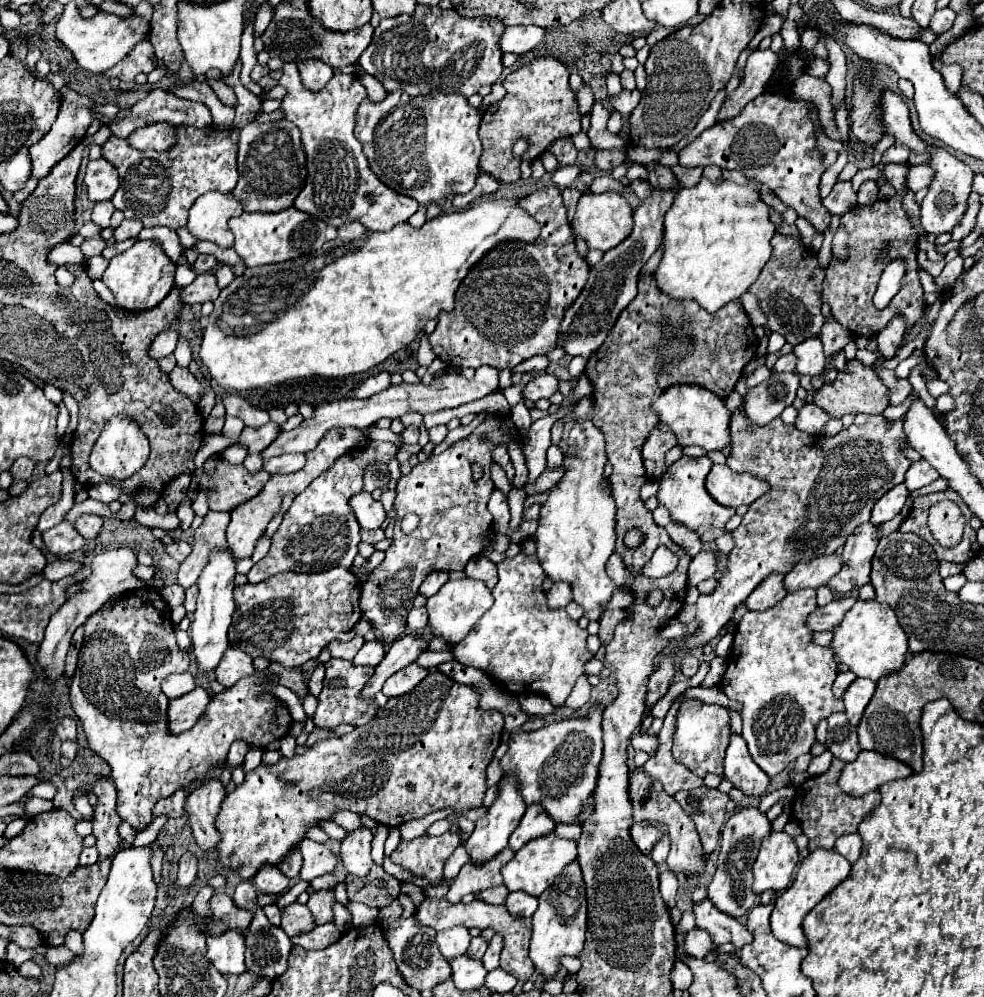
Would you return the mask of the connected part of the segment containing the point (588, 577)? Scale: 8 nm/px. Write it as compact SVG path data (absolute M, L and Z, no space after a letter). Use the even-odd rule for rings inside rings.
M590 419L578 421L570 431L568 445L572 459L564 461L564 477L560 479L560 485L552 489L540 511L540 525L534 533L534 539L538 559L546 575L552 581L570 583L572 597L584 609L584 615L590 621L598 621L614 591L614 583L606 575L604 565L614 553L616 541L616 505L614 499L602 489L602 471L606 465L604 435Z

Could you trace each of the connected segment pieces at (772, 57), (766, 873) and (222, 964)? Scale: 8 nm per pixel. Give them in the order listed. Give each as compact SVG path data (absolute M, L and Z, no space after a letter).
M752 51L746 61L746 73L740 87L724 101L718 121L726 121L740 113L740 109L752 101L754 97L762 95L766 81L778 67L778 55L774 51Z
M784 831L774 833L762 841L760 853L754 861L752 873L754 893L764 893L768 889L782 891L790 885L792 873L798 865L798 849L794 845L794 839L788 837Z
M224 933L222 937L206 939L206 957L222 975L240 975L246 971L244 965L244 935Z

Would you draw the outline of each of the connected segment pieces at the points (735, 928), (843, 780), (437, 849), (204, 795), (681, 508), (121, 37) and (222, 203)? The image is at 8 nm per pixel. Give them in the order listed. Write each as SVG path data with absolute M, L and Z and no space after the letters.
M708 899L702 901L700 905L694 905L694 917L696 917L696 927L704 929L710 933L714 945L722 943L734 943L736 949L752 941L752 933L734 917L720 913Z
M860 751L856 761L844 765L838 785L844 793L860 797L880 789L882 783L904 779L912 773L914 771L910 765L904 765L894 757L884 757L876 751Z
M450 831L440 837L420 835L412 841L402 839L390 859L430 883L440 883L444 879L444 863L458 845L458 835Z
M208 779L200 783L192 793L188 793L184 803L184 817L192 827L196 843L206 849L214 851L218 843L218 831L214 829L214 817L218 815L220 803L226 795L226 789L220 779Z
M706 455L704 457L682 457L668 467L664 477L660 479L660 489L656 493L658 503L670 511L672 521L698 533L704 543L712 543L720 535L724 535L728 519L736 513L736 509L728 509L716 503L706 491L704 481L706 481L706 475L710 473L710 467L712 467L712 461Z
M66 5L60 19L56 21L56 39L72 51L76 63L82 69L90 73L104 73L106 69L114 67L138 41L142 41L148 35L148 27L150 25L140 17L134 17L134 21L130 23L118 15L110 15L102 11L86 19L80 15L76 5Z
M206 193L190 207L188 229L198 241L212 241L222 249L232 247L234 235L228 229L228 219L242 215L244 209L230 193Z

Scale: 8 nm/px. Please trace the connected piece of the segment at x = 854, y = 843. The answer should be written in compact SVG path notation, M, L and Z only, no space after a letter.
M858 833L854 835L842 835L838 841L836 841L836 847L834 847L840 855L844 855L850 863L856 863L858 857L860 857L860 849L862 849L862 839Z

